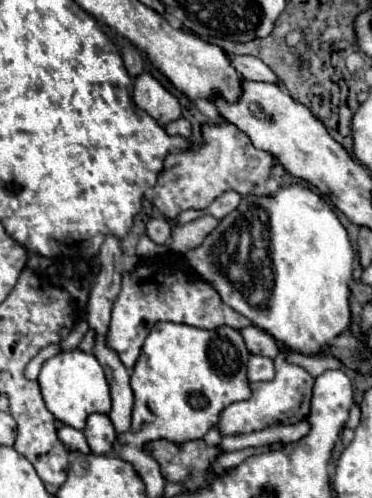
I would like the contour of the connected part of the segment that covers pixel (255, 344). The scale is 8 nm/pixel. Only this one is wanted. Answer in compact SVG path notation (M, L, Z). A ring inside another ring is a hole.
M248 326L248 328L242 330L242 336L244 336L244 342L246 342L246 348L252 354L266 356L266 358L276 358L278 352L280 352L276 340L268 332L264 332L262 328Z

